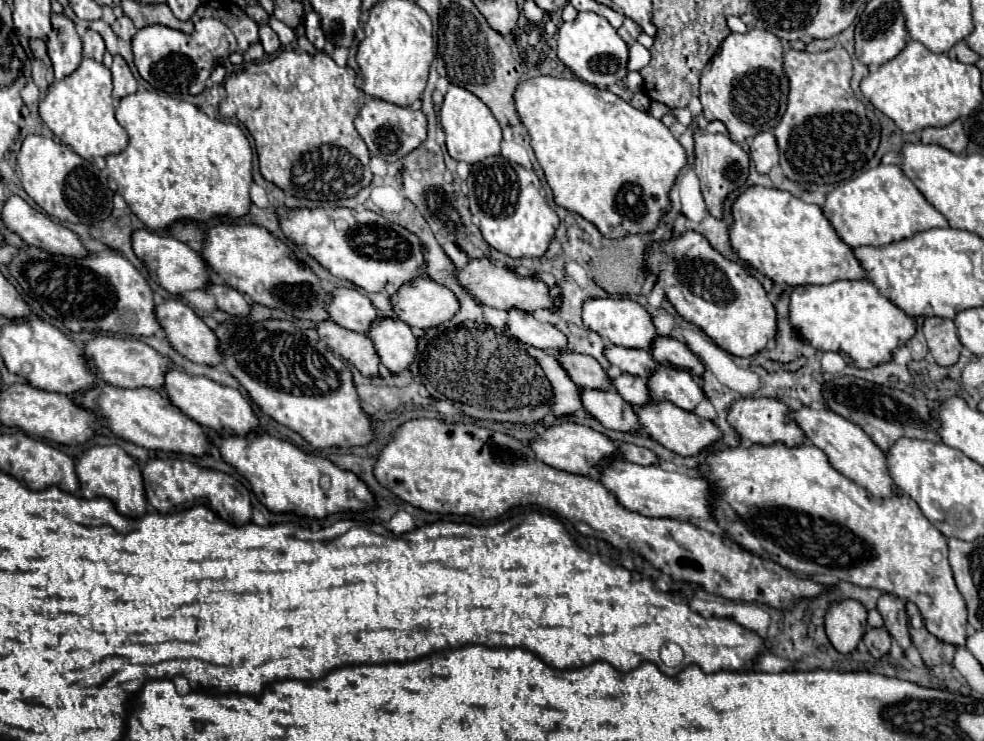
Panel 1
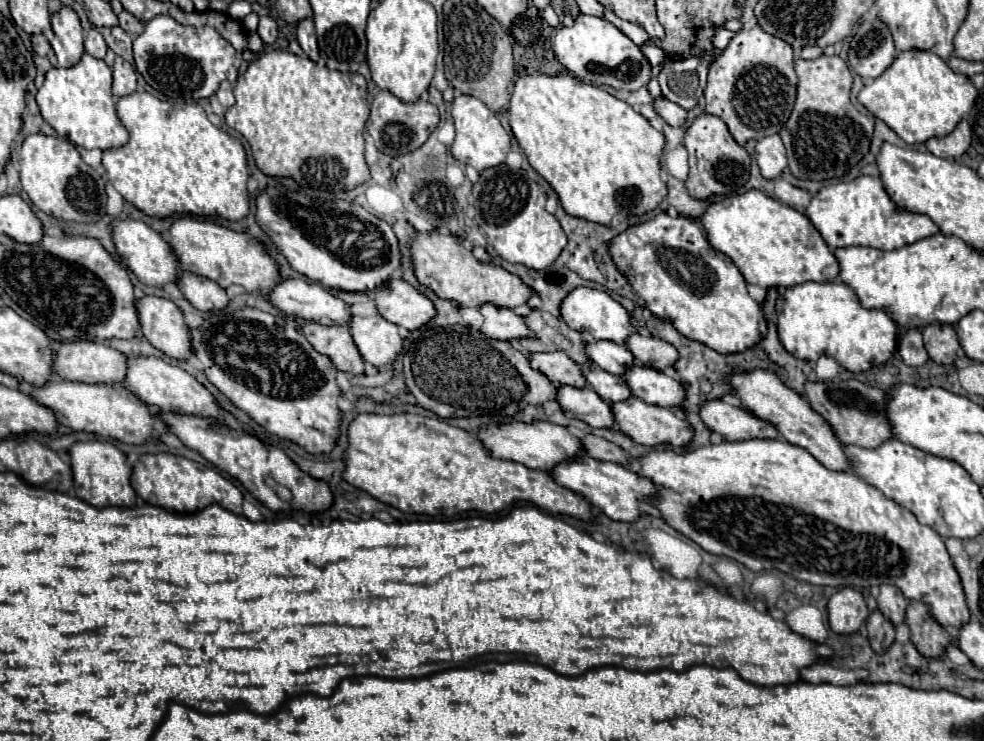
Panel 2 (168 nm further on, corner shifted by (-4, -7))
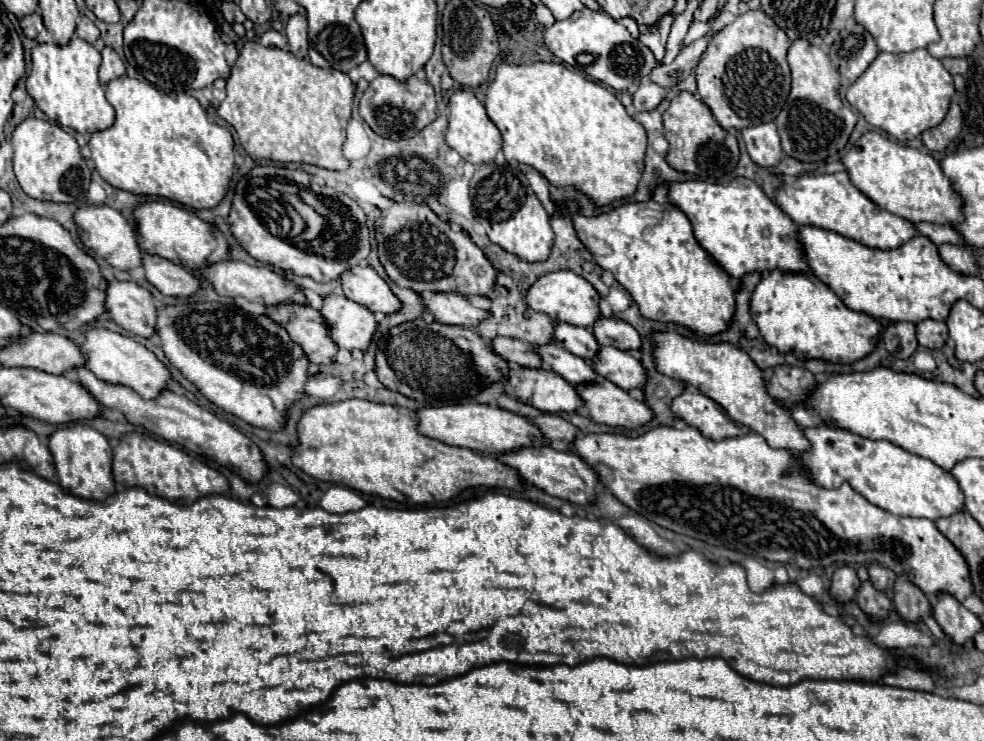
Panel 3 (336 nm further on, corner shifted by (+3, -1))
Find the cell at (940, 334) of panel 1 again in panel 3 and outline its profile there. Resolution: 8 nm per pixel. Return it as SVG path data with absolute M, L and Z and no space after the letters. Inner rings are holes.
M922 320L916 324L916 338L920 346L928 350L940 350L946 344L948 338L948 328L946 322L936 322L936 320Z

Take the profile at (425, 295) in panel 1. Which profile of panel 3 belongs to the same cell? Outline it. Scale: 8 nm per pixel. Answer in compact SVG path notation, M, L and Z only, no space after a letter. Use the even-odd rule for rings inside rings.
M368 264L354 266L346 270L340 278L344 296L366 306L372 312L392 314L402 308L398 296L390 290L388 282L376 274L376 270Z

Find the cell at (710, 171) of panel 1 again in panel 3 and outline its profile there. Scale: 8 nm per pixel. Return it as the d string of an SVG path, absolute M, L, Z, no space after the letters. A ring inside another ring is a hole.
M680 92L670 102L670 108L664 114L664 130L670 142L670 152L666 156L666 162L674 170L694 174L706 182L726 182L734 176L734 170L740 158L738 140L732 132L724 130L714 120L714 116L710 114L710 108L706 108L706 104L698 100L694 94Z

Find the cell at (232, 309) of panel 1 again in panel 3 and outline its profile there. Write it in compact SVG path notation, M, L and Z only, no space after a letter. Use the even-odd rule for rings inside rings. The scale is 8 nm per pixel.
M144 254L144 270L146 270L146 278L166 296L188 298L202 288L202 284L194 280L194 272L160 256Z

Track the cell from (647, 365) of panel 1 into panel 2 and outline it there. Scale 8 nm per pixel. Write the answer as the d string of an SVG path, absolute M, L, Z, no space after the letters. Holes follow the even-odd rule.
M587 340L583 348L593 364L615 376L621 376L621 370L625 370L625 366L635 360L633 354L625 350L625 346L619 346L609 340Z

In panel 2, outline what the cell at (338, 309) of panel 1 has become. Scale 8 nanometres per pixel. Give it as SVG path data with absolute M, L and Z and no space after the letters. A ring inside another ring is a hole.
M285 278L277 282L269 294L265 294L265 300L287 316L313 320L325 326L347 324L351 318L349 306L343 300L303 278Z

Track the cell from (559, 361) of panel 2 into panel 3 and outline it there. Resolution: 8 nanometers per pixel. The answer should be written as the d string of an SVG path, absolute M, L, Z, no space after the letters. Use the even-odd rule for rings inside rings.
M502 336L494 338L490 344L492 344L494 352L498 352L510 364L518 364L524 368L542 368L542 360L538 360L538 356L534 356L532 344L526 344L516 338L502 338Z

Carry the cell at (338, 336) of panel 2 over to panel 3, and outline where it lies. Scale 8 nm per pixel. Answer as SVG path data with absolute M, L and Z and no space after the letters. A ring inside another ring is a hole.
M280 304L268 308L266 314L288 330L290 338L306 352L310 364L330 366L336 362L338 346L318 310L300 304Z

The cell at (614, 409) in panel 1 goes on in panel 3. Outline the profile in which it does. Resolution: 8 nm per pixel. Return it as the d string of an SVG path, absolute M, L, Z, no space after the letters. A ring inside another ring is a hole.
M510 368L508 392L524 404L530 404L542 412L578 412L584 408L576 388L550 370Z

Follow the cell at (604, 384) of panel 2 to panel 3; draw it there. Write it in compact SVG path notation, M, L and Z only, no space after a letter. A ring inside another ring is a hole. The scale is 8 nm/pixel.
M558 344L540 346L538 354L542 358L544 368L554 370L556 374L560 374L564 380L568 380L574 386L590 384L590 380L598 380L598 376L594 376L594 368L590 368L590 362L574 356L572 352L564 350Z

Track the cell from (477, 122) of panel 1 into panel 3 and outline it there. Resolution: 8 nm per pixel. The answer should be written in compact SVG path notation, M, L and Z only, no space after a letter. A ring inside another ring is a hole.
M456 90L450 98L450 124L446 132L446 144L456 150L466 162L472 164L490 164L502 148L502 134L498 126L488 118L484 104L470 90Z

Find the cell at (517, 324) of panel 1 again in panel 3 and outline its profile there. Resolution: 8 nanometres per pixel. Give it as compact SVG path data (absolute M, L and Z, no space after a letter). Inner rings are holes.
M454 292L432 294L424 300L424 304L426 304L426 310L434 316L434 320L442 324L476 328L482 320L490 316L488 310L472 306L462 294L454 294Z

